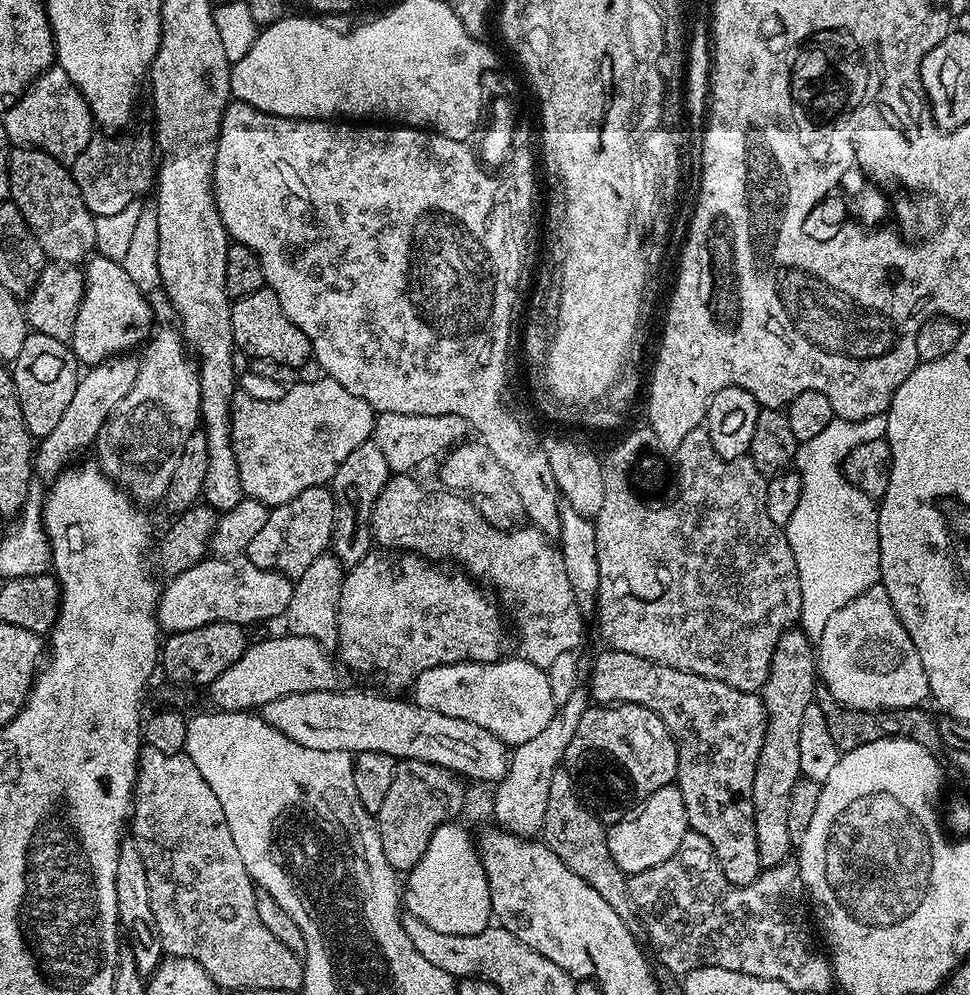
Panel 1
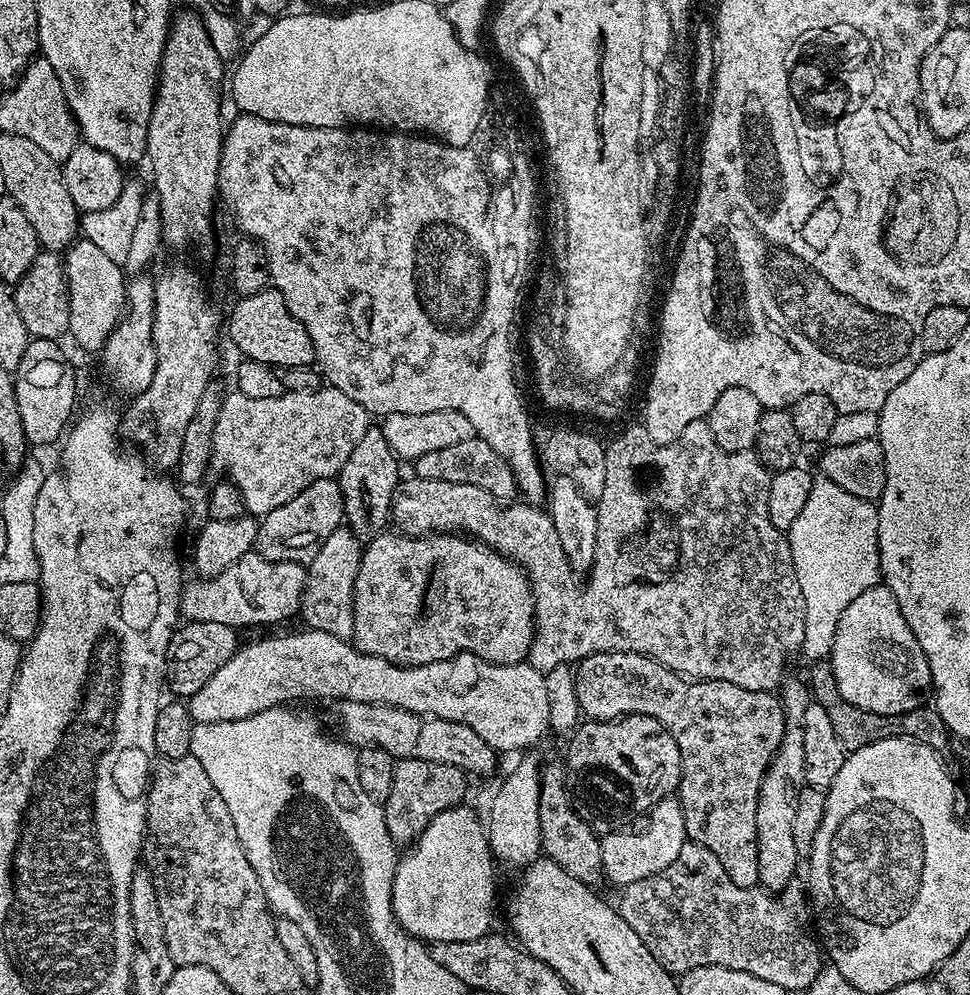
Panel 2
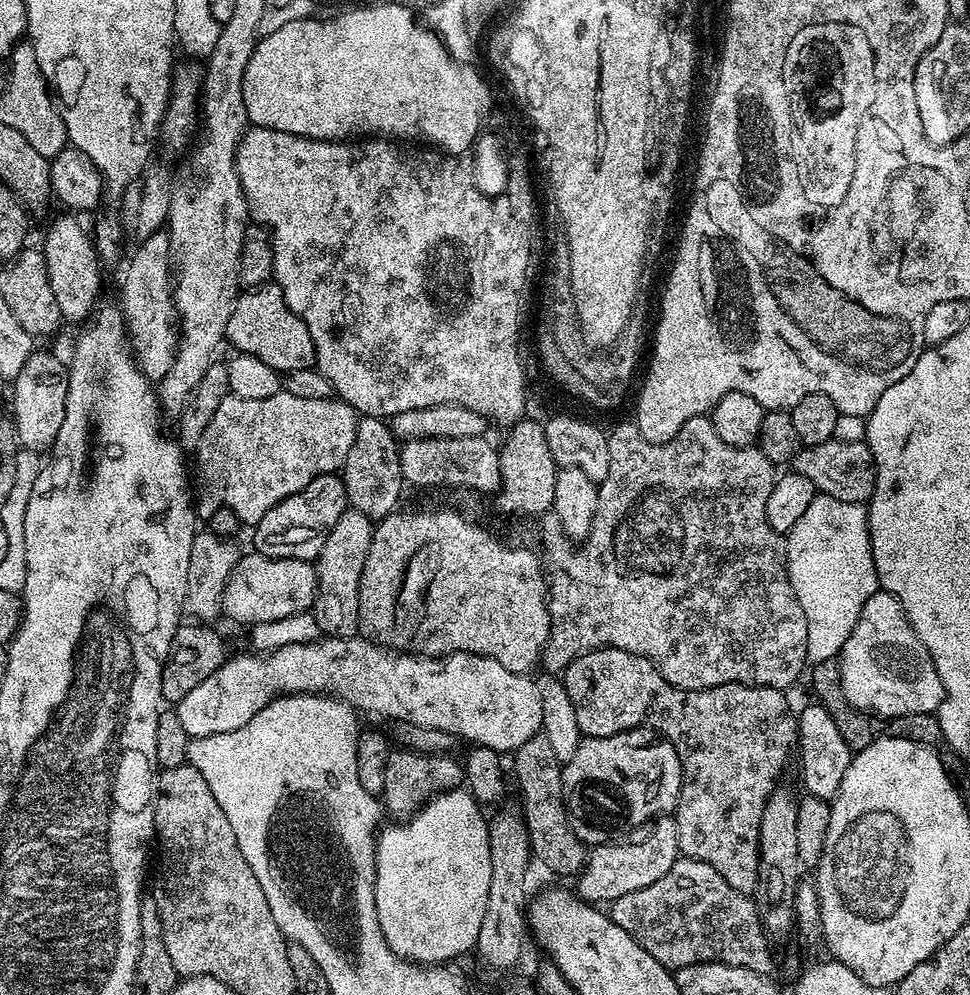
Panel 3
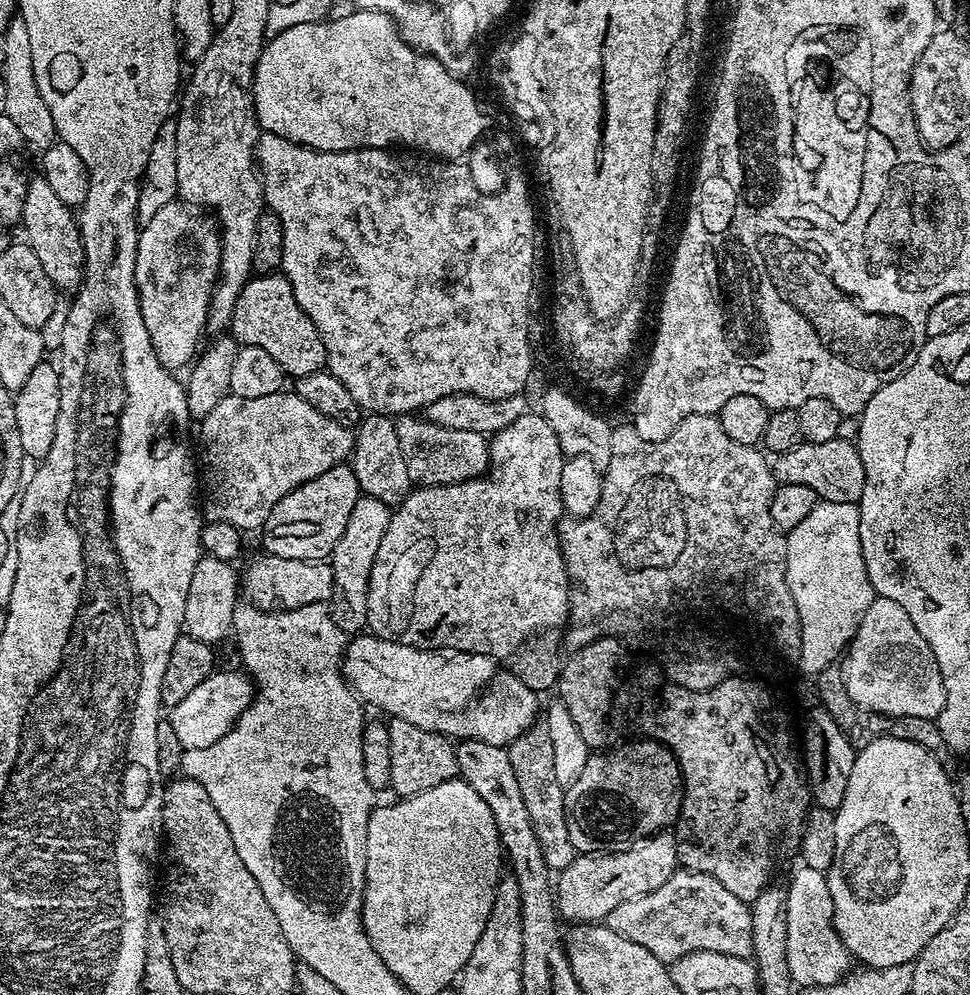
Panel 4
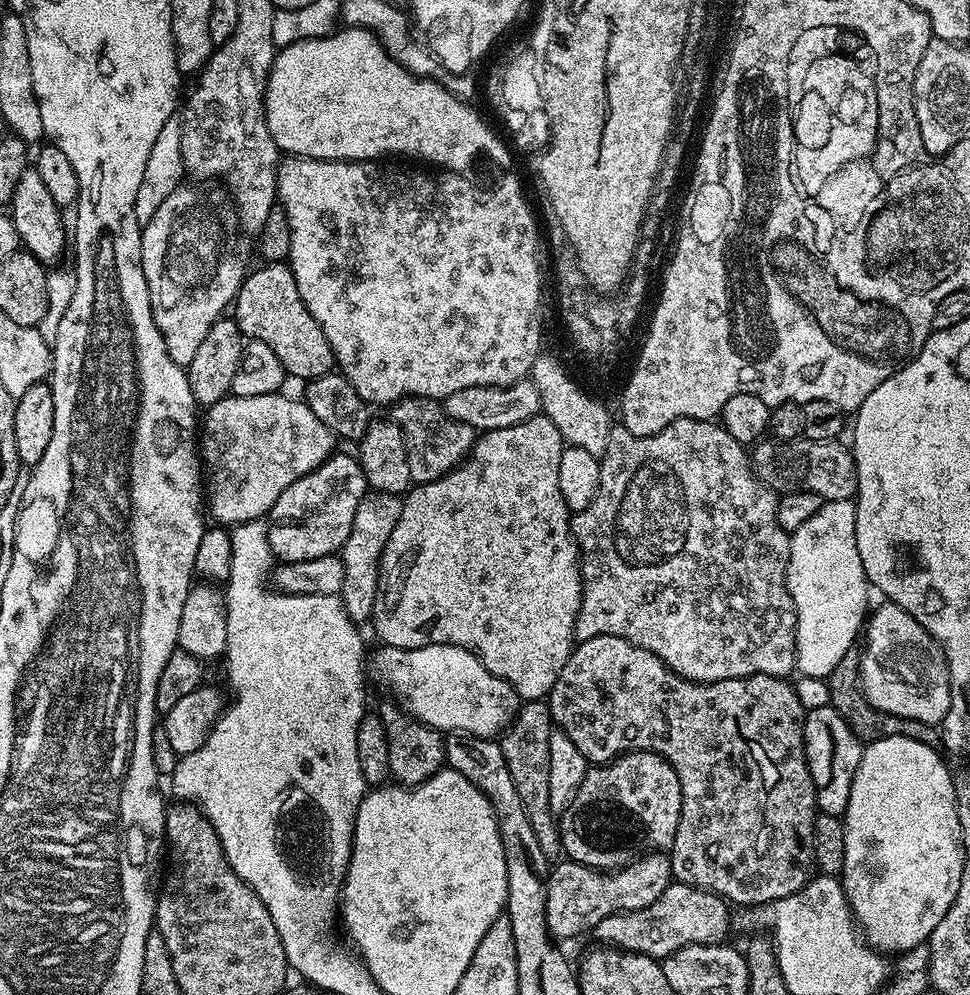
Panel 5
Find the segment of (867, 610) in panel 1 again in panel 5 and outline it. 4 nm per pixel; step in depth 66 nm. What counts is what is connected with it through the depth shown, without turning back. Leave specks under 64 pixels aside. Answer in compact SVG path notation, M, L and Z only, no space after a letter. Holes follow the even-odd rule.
M891 602L871 609L862 632L858 683L878 710L936 726L950 710L950 676L944 649L906 610Z

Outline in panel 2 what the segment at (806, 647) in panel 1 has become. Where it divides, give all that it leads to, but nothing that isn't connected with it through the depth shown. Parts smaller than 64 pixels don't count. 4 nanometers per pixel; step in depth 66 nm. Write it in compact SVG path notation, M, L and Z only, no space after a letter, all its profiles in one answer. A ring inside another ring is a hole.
M785 679L782 684L780 705L784 708L784 733L782 742L764 772L762 786L756 799L756 845L758 846L759 887L773 894L783 893L784 888L793 883L796 863L802 855L794 844L793 823L797 813L799 792L805 786L806 741L802 738L802 718L810 703L810 693L803 679Z

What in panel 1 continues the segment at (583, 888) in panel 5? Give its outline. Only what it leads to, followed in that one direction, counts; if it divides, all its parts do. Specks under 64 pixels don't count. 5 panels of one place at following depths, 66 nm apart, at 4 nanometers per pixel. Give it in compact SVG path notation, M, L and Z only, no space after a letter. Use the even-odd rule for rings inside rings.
M675 783L667 784L662 786L662 790L654 790L654 794L646 797L634 814L615 821L607 829L610 858L614 858L614 862L618 862L620 869L628 876L650 870L650 866L666 862L670 854L679 850L682 838L689 830L682 790Z

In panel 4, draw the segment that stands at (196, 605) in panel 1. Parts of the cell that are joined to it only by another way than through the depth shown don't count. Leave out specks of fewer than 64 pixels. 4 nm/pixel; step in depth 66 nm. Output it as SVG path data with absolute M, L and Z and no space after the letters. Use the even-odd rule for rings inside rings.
M263 550L257 556L243 561L235 577L234 600L237 605L249 608L258 618L281 616L296 612L304 605L327 603L333 592L331 571L324 563L270 554Z

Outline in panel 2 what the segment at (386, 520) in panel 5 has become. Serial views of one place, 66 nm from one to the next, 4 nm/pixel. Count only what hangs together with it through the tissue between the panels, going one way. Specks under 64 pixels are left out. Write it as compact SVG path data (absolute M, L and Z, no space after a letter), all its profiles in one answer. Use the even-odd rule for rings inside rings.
M341 526L322 542L322 550L314 554L314 558L306 565L304 593L300 602L299 619L305 620L305 625L314 630L322 630L326 634L334 634L334 638L348 640L352 635L354 616L352 614L352 594L354 592L354 578L358 578L358 566L360 565L360 553L362 545L355 534L347 526Z

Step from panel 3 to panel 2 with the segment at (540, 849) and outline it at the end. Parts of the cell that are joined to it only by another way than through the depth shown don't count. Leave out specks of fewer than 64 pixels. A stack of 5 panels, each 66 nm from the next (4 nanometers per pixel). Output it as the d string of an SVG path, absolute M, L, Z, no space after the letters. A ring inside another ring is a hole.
M563 759L543 761L540 769L538 822L540 823L540 847L547 859L562 866L566 874L578 878L578 882L583 884L596 886L604 880L600 836L573 805L568 791L568 770Z

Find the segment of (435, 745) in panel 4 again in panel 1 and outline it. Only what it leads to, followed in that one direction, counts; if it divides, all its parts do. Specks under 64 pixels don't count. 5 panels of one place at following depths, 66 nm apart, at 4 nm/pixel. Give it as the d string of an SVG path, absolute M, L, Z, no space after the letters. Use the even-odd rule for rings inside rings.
M401 760L394 770L394 782L390 782L390 790L383 800L382 806L374 813L376 829L382 838L382 854L386 854L386 862L398 874L407 874L420 861L422 854L426 854L426 846L430 846L430 838L434 838L434 830L438 826L449 823L464 808L464 788L461 777L430 762L421 760Z

